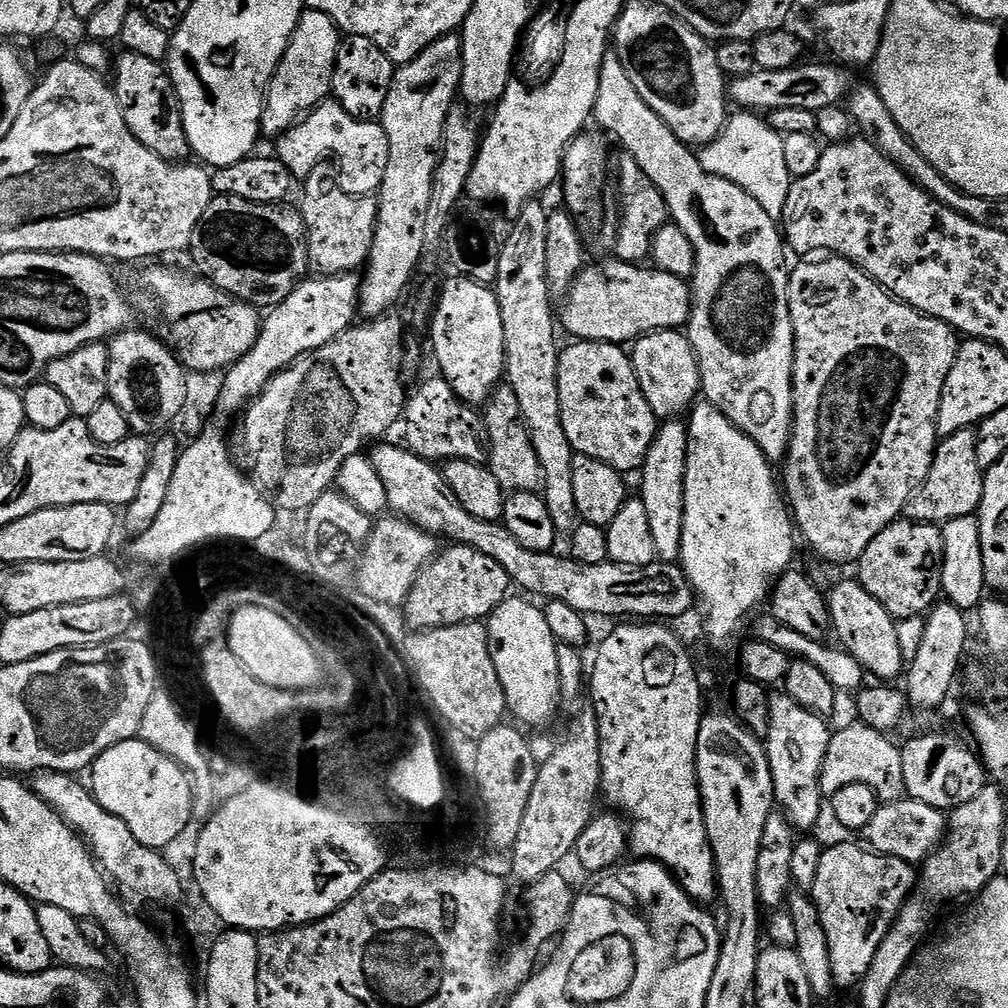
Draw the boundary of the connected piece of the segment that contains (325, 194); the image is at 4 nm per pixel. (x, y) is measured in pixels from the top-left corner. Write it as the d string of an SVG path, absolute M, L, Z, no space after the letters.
M324 170L311 172L303 181L304 201L298 204L298 211L304 217L304 225L308 227L308 266L316 276L343 276L363 269L368 263L368 255L374 242L376 229L377 201L372 196L354 196L351 191L336 185L332 176L327 176Z

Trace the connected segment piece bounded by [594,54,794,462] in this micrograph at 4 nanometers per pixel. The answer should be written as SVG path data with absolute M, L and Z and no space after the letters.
M615 54L605 55L604 61L602 62L602 70L598 78L598 98L596 99L594 124L601 133L607 134L613 141L616 139L624 147L623 151L627 155L632 156L634 162L638 162L642 174L646 174L646 178L650 178L650 182L654 182L654 186L658 186L658 190L668 207L671 223L677 224L682 230L682 234L686 234L686 238L690 238L690 246L694 246L696 268L690 277L692 312L688 316L686 335L690 346L694 350L694 354L698 358L703 399L707 403L713 404L738 430L742 430L742 434L749 436L759 446L762 454L768 461L783 461L788 455L788 443L792 440L792 417L794 415L794 409L792 407L794 326L792 325L790 306L788 305L790 263L788 264L787 258L784 257L784 252L786 253L786 241L781 229L778 227L777 221L772 220L770 214L766 214L766 210L762 210L762 206L758 206L758 202L754 202L754 198L750 198L750 194L746 194L746 190L742 190L742 186L738 186L726 178L718 178L705 170L699 155L689 145L681 142L674 134L674 130L670 130L670 126L666 126L666 122L662 122L662 118L658 118L658 114L654 114L654 110L650 110L650 106L646 106L646 102L642 102L642 94L638 94L638 90L634 90L634 82L630 82L630 74L626 74L626 69L622 67L622 62Z

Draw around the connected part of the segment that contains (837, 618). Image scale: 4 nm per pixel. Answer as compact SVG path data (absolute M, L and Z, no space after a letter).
M856 578L838 581L832 589L827 589L826 599L828 613L832 616L832 632L840 639L837 640L839 647L849 652L864 667L869 677L877 676L875 679L880 682L896 682L894 680L899 678L900 671L902 671L901 676L905 671L906 662L902 658L901 648L898 647L898 630L896 629L898 621L886 610L886 606L882 606L882 602L874 598L874 594L869 594Z

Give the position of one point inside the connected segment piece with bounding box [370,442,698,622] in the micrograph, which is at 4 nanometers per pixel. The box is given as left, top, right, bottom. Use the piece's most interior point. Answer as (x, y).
(416, 491)

